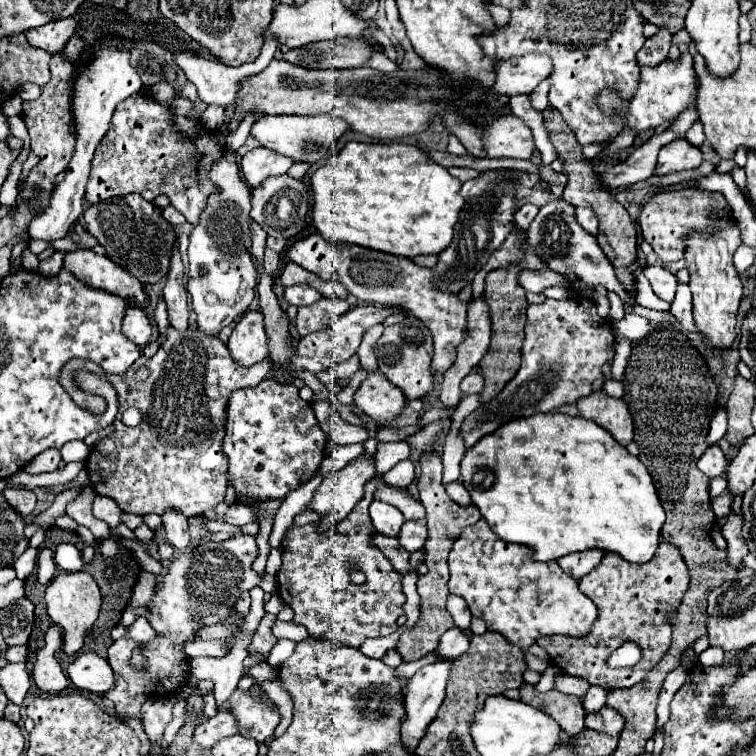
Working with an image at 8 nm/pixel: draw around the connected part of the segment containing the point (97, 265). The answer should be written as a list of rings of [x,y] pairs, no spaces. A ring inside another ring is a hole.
[[[78,249],[64,255],[64,269],[70,271],[78,281],[92,289],[108,291],[122,299],[130,299],[136,305],[146,301],[144,287],[138,279],[134,279],[124,269],[116,267],[106,255],[98,255],[94,251]]]

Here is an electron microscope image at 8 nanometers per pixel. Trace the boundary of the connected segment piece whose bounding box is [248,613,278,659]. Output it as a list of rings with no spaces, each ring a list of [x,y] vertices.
[[[266,613],[258,625],[258,629],[254,631],[252,635],[252,641],[250,641],[250,647],[248,647],[248,653],[254,655],[254,657],[268,657],[270,649],[276,645],[276,637],[272,635],[272,625],[276,621],[276,615],[270,615]]]

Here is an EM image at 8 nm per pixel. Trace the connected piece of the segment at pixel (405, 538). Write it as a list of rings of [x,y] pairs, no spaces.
[[[414,519],[414,521],[404,521],[400,535],[400,543],[408,551],[418,551],[422,549],[426,541],[426,519]]]

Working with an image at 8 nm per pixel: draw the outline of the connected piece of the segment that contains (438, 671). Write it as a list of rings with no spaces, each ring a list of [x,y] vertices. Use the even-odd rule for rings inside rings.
[[[438,659],[408,679],[404,691],[406,721],[402,723],[402,741],[408,749],[416,749],[418,741],[426,733],[426,727],[438,713],[444,701],[444,689],[450,679],[452,663],[454,661],[450,659]]]

